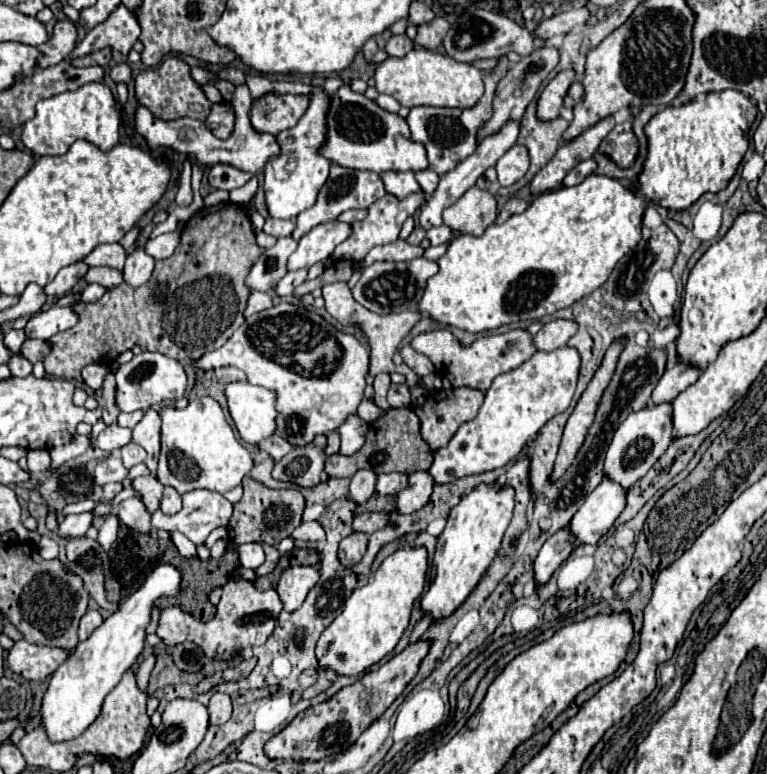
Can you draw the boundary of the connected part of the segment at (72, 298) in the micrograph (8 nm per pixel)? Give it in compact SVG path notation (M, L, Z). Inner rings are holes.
M69 294L65 298L59 298L55 306L51 306L45 312L39 312L27 322L25 336L47 340L53 334L71 328L77 322L77 314L71 310L75 302L79 302L79 294Z

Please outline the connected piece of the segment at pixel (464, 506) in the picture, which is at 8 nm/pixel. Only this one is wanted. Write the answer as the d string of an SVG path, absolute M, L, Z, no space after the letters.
M477 486L461 498L451 510L447 526L437 538L437 550L433 558L433 580L429 590L421 598L421 610L433 620L451 616L467 596L477 588L493 558L501 548L501 538L513 516L513 490L505 486Z

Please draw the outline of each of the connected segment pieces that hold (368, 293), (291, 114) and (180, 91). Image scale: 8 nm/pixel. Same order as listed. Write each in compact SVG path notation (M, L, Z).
M415 258L409 262L375 262L367 266L353 288L353 298L375 314L395 314L417 308L421 294L425 292L425 282L437 274L437 262L427 258Z
M267 92L253 100L249 110L249 120L255 132L273 134L293 128L309 104L307 96L275 94Z
M169 56L159 66L139 72L135 76L135 98L141 106L149 108L155 118L161 120L177 120L185 116L195 120L205 120L211 110L211 102L207 104L207 96L191 80L189 66L177 56Z

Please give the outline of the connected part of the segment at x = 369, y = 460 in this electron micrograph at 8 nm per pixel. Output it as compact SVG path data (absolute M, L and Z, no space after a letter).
M399 408L399 410L389 410L383 418L371 424L367 442L357 452L357 458L331 454L325 464L325 472L333 478L351 478L361 468L371 468L375 474L383 474L383 472L411 474L417 470L429 470L431 464L433 464L433 450L421 438L421 422L417 414L411 408Z

